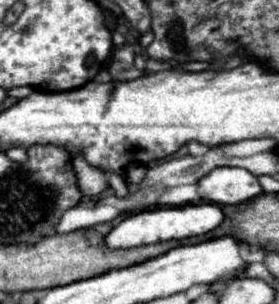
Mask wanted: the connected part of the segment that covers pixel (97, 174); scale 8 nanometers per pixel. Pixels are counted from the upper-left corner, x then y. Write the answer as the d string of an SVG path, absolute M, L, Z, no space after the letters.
M80 152L74 154L72 164L74 164L74 170L78 172L78 186L82 188L84 196L96 196L108 188L108 172L88 164Z

